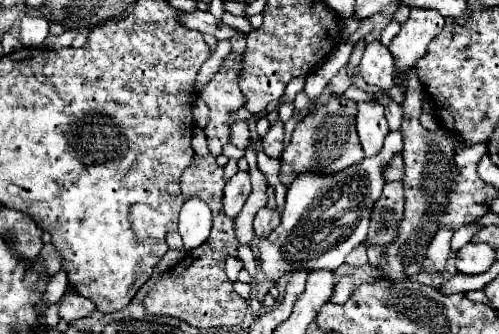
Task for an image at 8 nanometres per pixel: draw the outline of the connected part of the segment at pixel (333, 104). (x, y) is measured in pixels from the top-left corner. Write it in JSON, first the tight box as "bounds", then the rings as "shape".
{"bounds":[280,95,364,187],"shape":[[[332,95],[326,105],[316,109],[314,115],[304,117],[296,125],[290,145],[282,153],[280,181],[288,187],[302,173],[334,175],[360,163],[364,159],[364,153],[356,135],[354,117],[356,117],[356,103],[348,99],[338,99],[336,95]]]}

